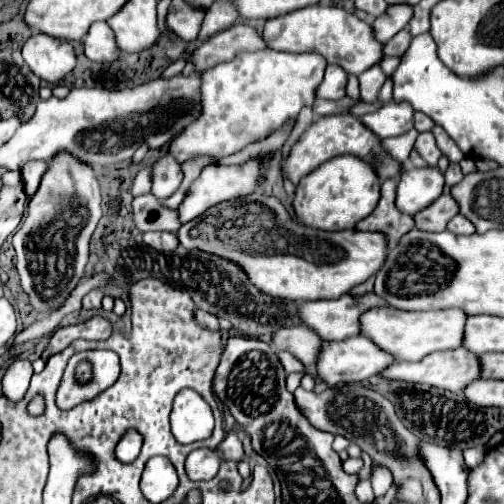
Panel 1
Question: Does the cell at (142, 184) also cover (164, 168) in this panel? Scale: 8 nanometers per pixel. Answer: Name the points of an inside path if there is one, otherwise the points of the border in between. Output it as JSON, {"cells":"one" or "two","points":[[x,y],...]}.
{"cells":"two","points":[[150,194],[152,185],[152,166]]}

